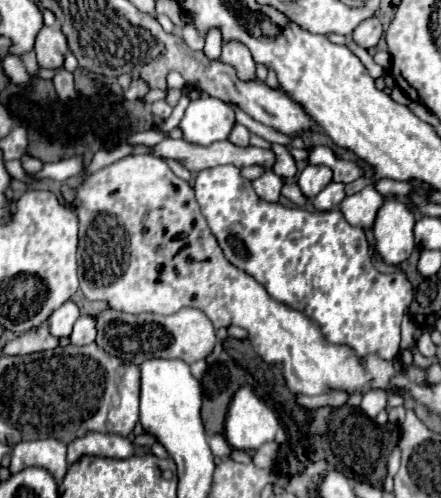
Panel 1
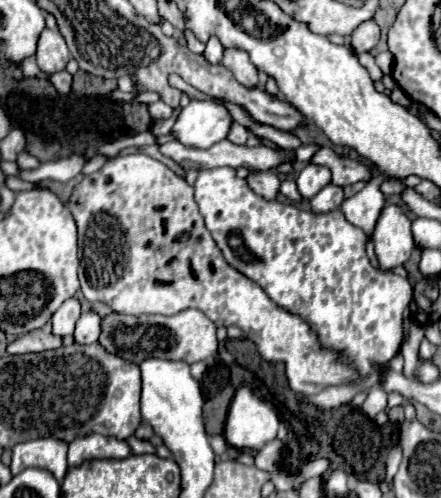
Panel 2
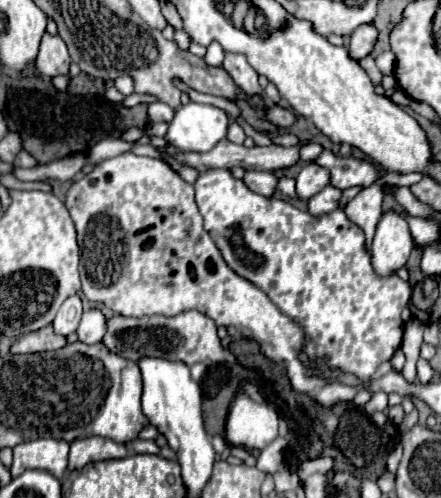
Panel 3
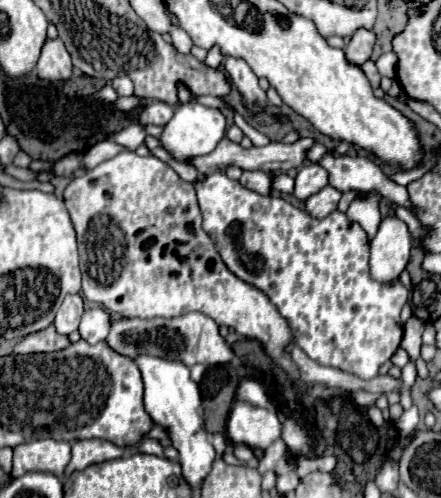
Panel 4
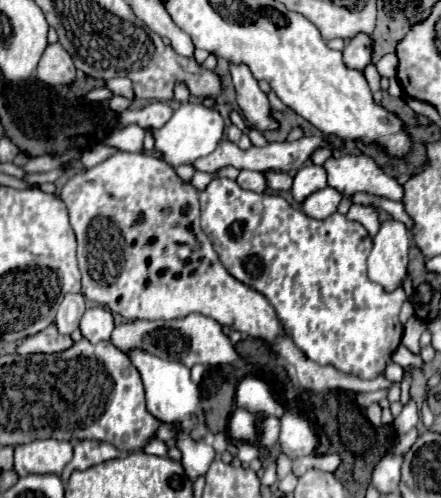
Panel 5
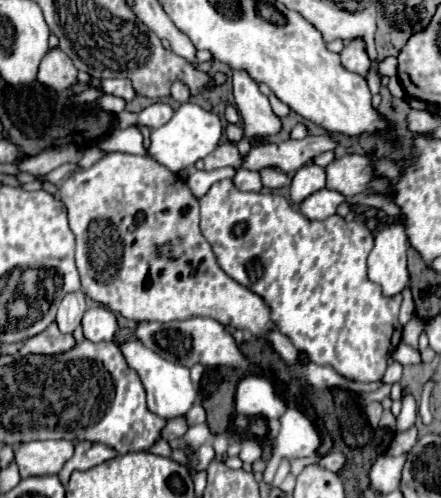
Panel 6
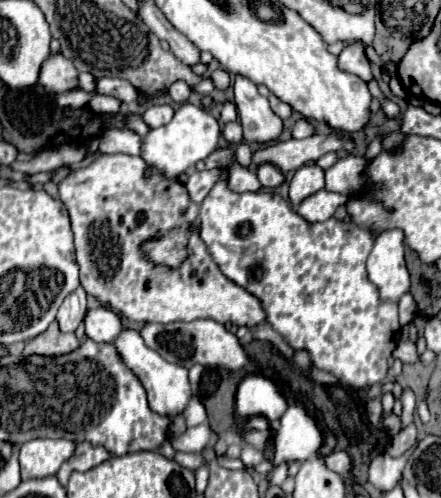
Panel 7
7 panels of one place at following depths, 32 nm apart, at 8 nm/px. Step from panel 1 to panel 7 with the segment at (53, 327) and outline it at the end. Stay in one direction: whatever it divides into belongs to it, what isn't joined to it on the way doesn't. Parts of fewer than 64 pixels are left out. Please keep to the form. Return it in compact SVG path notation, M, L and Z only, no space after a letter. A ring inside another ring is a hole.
M78 288L66 296L66 300L62 302L62 306L58 310L56 320L60 324L60 330L74 332L78 328L80 320L84 318L84 314L86 314L86 292L84 292L84 288Z

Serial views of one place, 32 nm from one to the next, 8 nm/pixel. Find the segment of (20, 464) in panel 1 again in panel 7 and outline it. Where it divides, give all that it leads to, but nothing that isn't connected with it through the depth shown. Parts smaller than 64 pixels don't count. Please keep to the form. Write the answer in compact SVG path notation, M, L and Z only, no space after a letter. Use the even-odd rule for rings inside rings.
M36 438L28 440L20 446L20 472L22 480L54 476L64 460L68 460L74 452L74 442L70 440L52 440L52 438Z

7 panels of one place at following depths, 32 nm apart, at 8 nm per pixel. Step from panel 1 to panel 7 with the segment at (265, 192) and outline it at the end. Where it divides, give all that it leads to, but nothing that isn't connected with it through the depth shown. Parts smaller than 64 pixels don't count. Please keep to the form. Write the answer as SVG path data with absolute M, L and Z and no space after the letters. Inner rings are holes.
M238 162L226 164L222 166L228 172L228 188L232 188L232 192L256 192L260 188L258 176L252 170L242 168Z

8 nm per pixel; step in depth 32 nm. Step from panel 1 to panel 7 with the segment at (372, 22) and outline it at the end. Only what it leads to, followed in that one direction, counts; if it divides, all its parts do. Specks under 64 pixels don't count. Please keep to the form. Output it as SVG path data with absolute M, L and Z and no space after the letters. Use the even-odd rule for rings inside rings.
M360 42L348 44L344 46L344 50L338 54L338 68L350 74L360 76L364 82L372 80L372 70L370 70L370 62L366 58L364 46Z

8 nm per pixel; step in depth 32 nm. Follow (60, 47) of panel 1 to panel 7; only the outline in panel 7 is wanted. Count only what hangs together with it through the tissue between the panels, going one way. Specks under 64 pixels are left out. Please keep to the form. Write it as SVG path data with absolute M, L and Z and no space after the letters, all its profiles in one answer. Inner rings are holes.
M50 54L40 72L40 84L48 90L76 90L78 88L78 70L62 54Z

